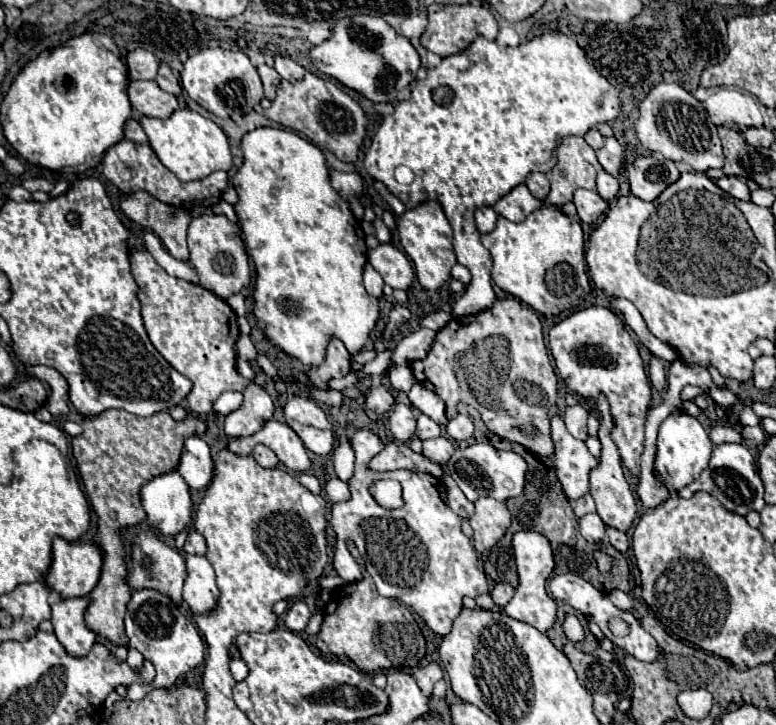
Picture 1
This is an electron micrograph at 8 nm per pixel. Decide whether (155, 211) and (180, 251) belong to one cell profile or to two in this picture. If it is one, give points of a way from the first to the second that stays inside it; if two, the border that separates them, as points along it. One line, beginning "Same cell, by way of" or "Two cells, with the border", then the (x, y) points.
Same cell, by way of (178, 252)

